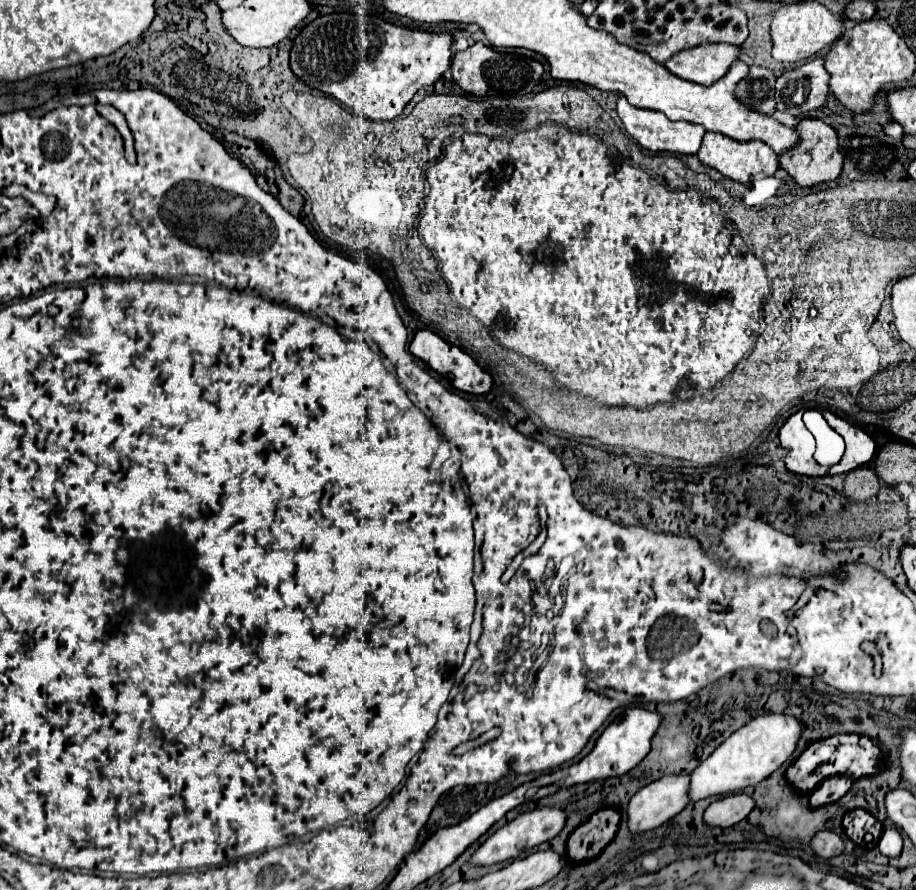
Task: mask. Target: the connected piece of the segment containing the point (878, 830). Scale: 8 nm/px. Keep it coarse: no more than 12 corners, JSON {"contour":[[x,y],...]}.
{"contour":[[852,810],[844,818],[844,832],[858,846],[864,836],[874,840],[874,848],[882,836],[882,824],[866,810]]}

